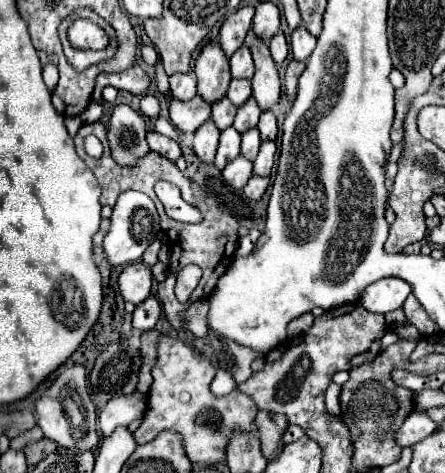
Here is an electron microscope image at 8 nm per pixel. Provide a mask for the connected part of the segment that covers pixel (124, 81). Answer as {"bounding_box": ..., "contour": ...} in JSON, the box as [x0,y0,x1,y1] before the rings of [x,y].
{"bounding_box":[92,65,151,102],"contour":[[[135,65],[135,67],[127,69],[125,73],[101,73],[97,77],[97,85],[95,85],[92,94],[92,100],[94,102],[99,102],[103,87],[107,87],[107,85],[113,85],[117,89],[129,91],[133,95],[145,95],[149,91],[149,87],[151,87],[151,79],[141,69],[141,65]]]}

